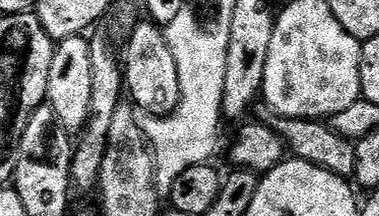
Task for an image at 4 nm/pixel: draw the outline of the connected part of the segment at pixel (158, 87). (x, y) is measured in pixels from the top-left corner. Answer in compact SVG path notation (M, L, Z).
M155 22L147 23L137 23L136 28L127 37L128 49L122 52L122 77L127 95L132 95L131 103L141 113L149 116L168 116L180 101L178 65L174 62L174 54L170 54L163 27Z

